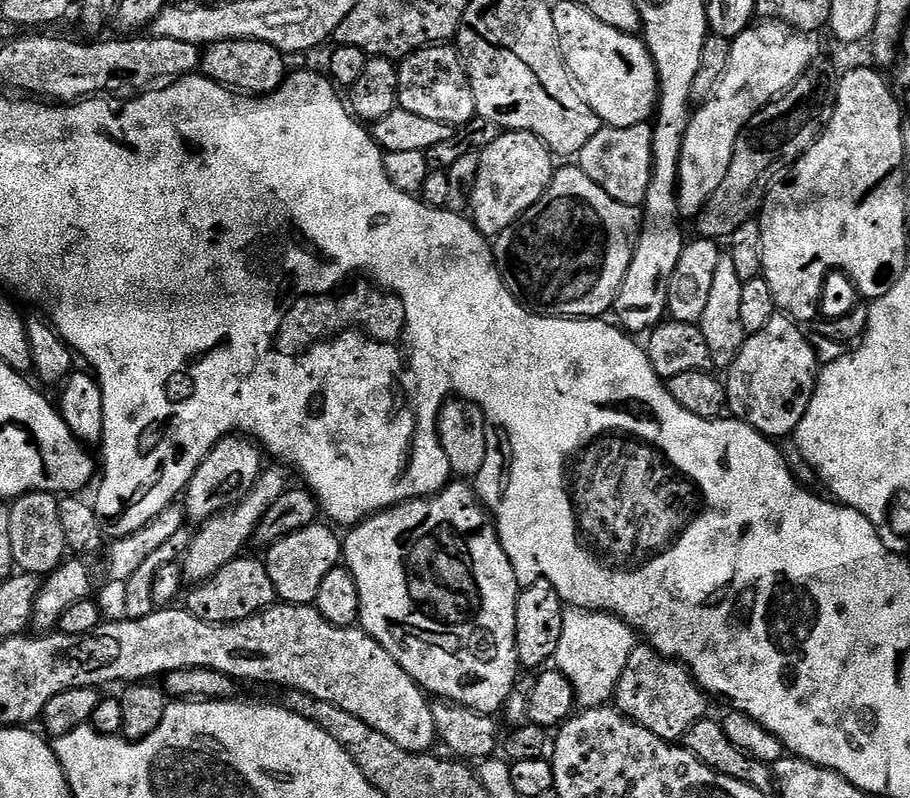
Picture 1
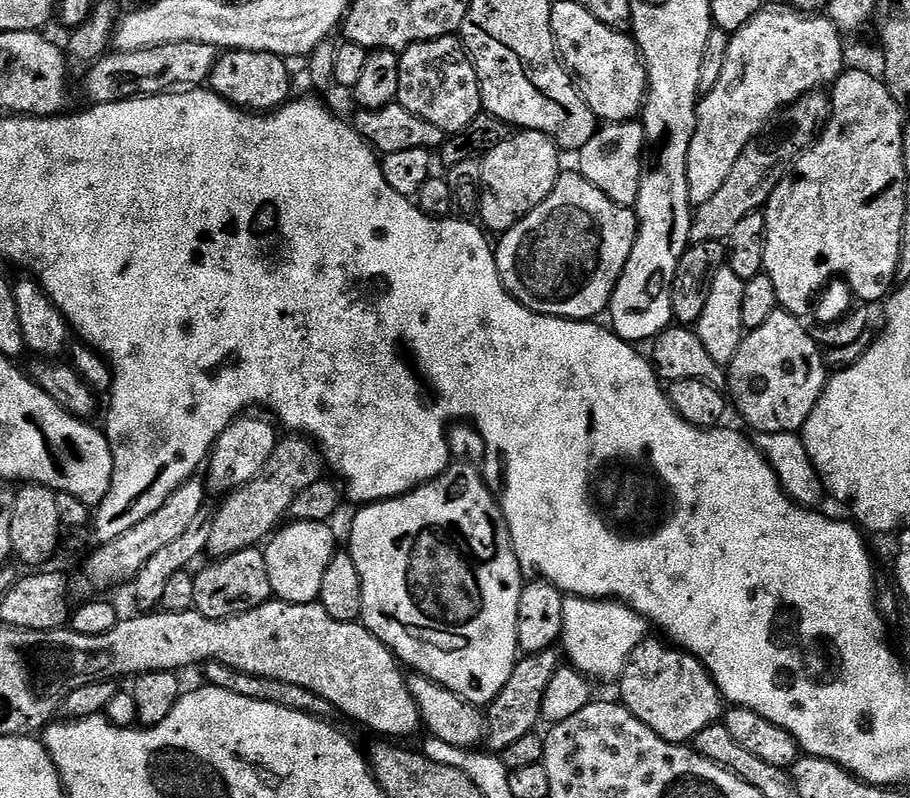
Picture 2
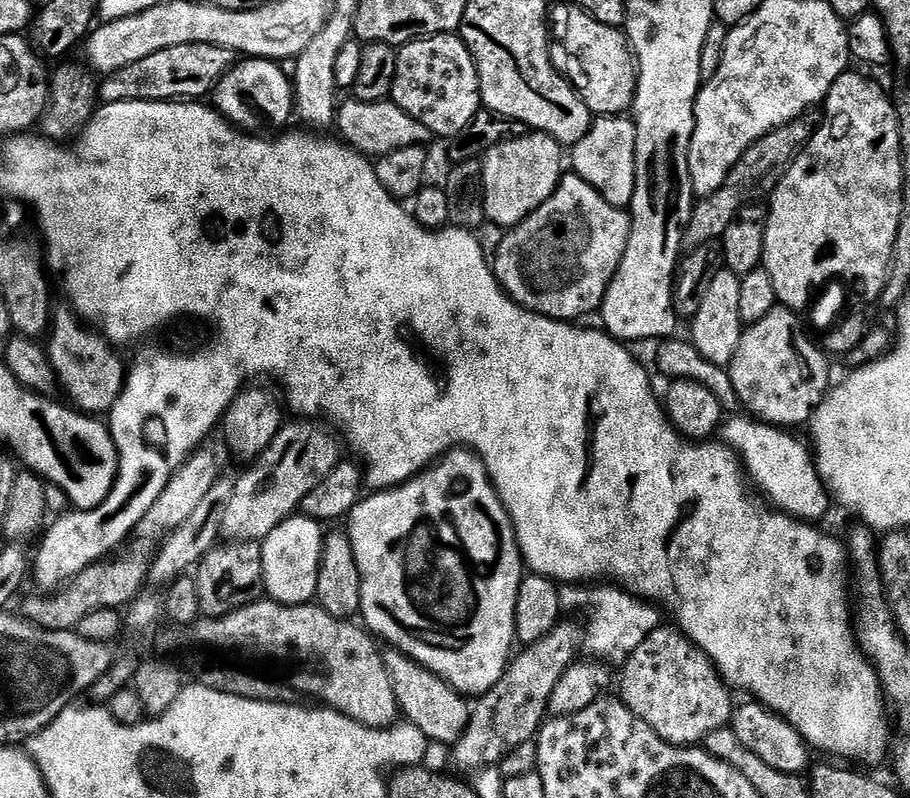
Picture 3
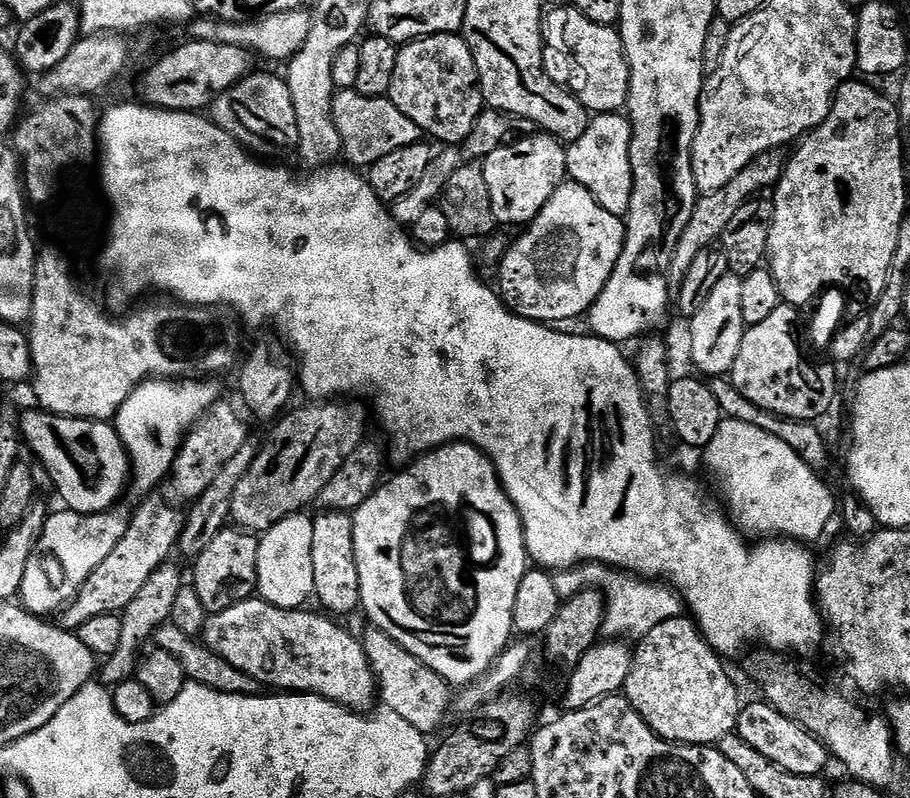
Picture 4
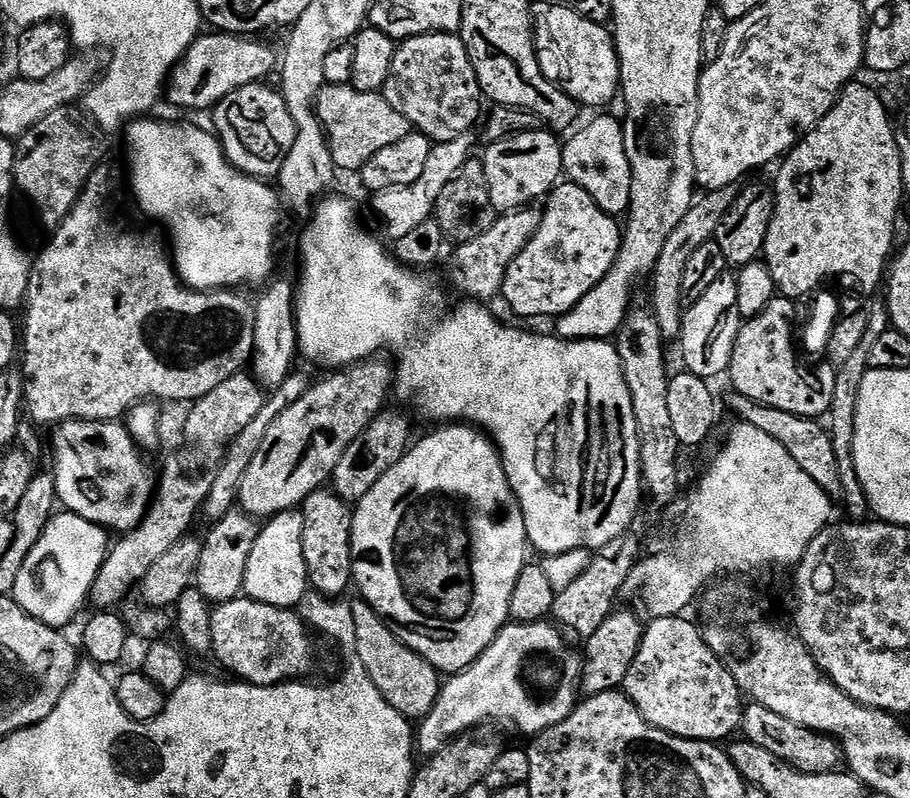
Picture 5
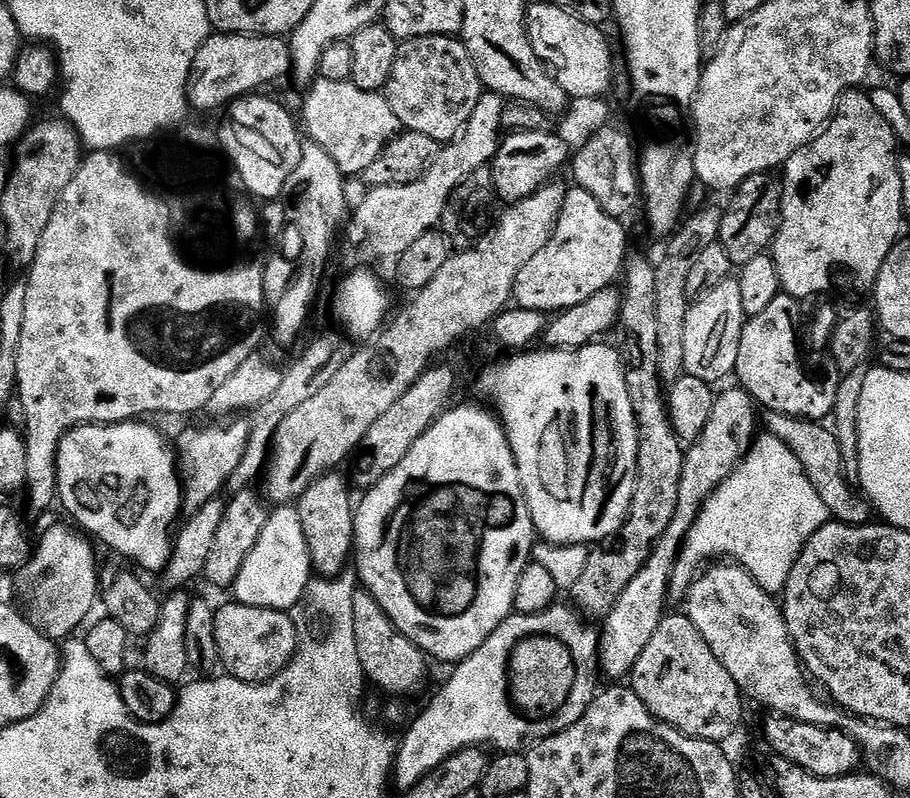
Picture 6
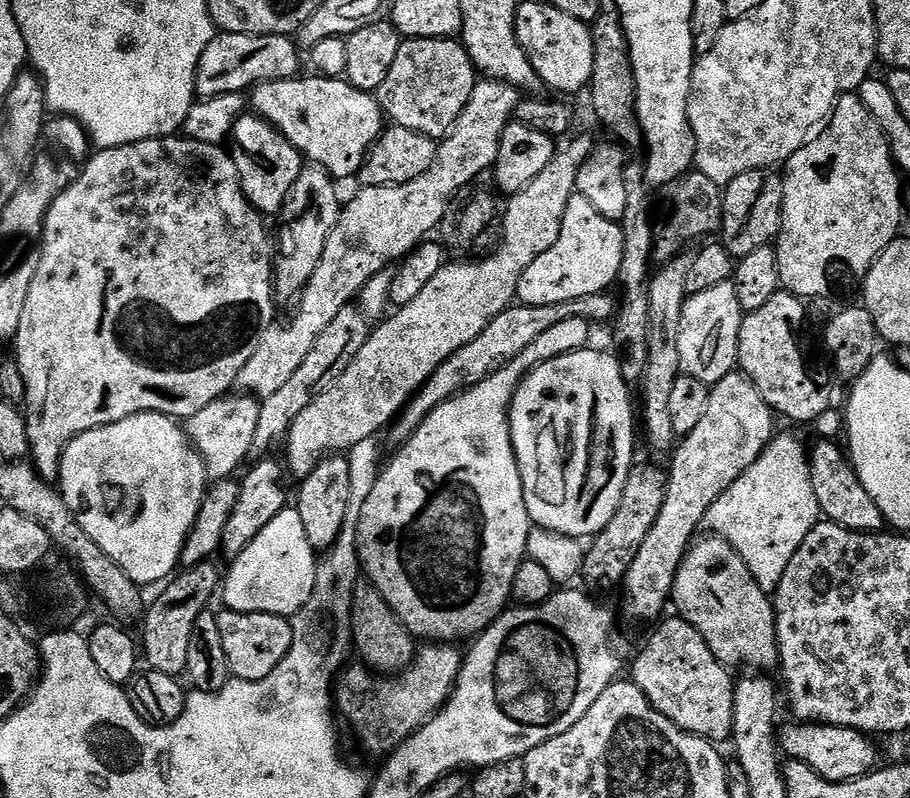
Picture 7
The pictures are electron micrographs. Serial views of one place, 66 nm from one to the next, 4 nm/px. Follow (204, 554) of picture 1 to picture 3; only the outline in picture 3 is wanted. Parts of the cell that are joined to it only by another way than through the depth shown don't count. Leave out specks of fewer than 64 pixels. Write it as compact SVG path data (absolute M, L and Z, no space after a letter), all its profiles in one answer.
M285 423L267 450L249 467L252 469L238 476L234 498L230 498L230 506L226 506L226 518L220 531L225 541L263 542L270 534L270 530L297 515L306 494L310 494L310 490L314 490L314 486L318 486L318 482L322 482L326 474L333 472L336 465L341 463L341 445L323 423L296 423L300 424Z

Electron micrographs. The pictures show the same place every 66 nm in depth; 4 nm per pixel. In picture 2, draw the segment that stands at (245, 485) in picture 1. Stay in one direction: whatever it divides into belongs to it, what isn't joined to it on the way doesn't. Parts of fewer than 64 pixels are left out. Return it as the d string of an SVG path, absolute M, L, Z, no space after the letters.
M241 414L226 430L216 439L212 451L206 461L206 488L219 498L227 497L229 494L248 484L270 462L278 443L276 436L277 425L267 415L252 416L256 414Z

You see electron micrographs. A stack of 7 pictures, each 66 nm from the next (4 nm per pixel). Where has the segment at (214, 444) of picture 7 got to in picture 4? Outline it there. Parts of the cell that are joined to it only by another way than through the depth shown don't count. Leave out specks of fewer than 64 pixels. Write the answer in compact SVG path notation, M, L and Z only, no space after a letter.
M153 494L139 501L140 509L131 513L126 534L114 546L114 550L103 562L98 562L98 570L86 578L76 597L68 601L59 613L58 623L66 632L75 632L82 622L98 618L98 614L120 614L142 591L142 586L150 579L150 574L163 564L169 563L171 552L177 551L180 535L186 519L172 504L167 504L160 494Z

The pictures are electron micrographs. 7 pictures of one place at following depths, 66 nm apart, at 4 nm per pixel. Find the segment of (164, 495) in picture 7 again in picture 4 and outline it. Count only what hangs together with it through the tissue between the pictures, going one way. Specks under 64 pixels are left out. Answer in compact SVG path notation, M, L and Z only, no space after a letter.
M35 410L19 417L19 429L25 445L32 447L37 461L44 464L54 480L58 496L76 514L106 512L130 480L128 452L111 423L103 420L75 420L69 416L55 416L52 412Z

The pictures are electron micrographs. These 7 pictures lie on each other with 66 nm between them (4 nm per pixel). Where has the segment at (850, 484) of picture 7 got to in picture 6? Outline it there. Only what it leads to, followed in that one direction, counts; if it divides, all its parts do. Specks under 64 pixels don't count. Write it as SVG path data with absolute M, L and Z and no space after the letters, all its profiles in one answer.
M765 411L762 416L762 428L767 435L778 438L778 442L786 442L786 446L790 446L790 454L794 454L794 458L798 458L798 462L802 462L802 470L806 474L806 478L810 478L810 486L814 486L814 490L818 490L818 498L822 498L829 517L835 523L869 523L869 501L863 495L855 496L854 488L844 477L838 438L835 437L833 429L827 423Z

